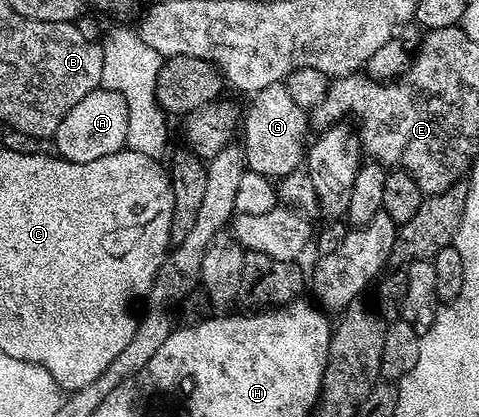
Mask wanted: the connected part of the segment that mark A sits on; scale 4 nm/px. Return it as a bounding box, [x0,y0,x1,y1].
[54,88,128,163]

